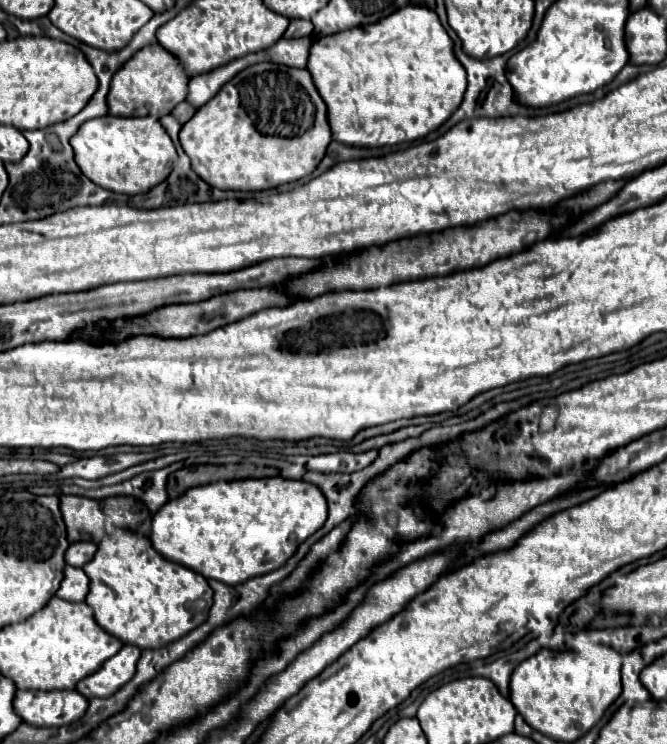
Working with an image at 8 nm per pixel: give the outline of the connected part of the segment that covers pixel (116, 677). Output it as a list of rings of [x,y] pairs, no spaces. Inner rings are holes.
[[[124,644],[118,654],[114,654],[102,668],[86,680],[80,680],[76,684],[76,690],[82,692],[82,696],[90,698],[106,698],[112,696],[120,686],[124,686],[136,672],[136,662],[140,658],[140,650],[136,646]]]

